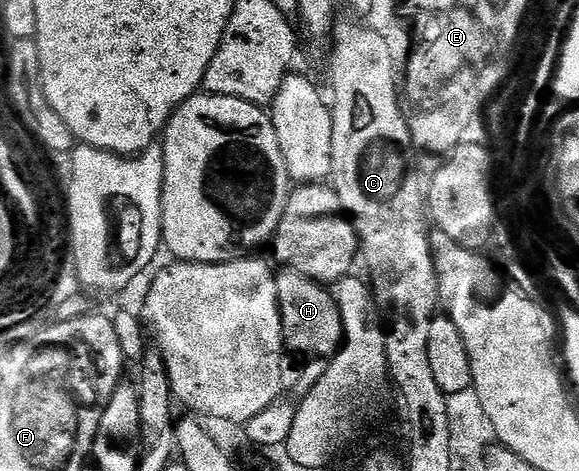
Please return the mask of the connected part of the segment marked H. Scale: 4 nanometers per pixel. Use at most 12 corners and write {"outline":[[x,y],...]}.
{"outline":[[294,271],[277,276],[292,386],[303,395],[342,344],[333,293]]}

